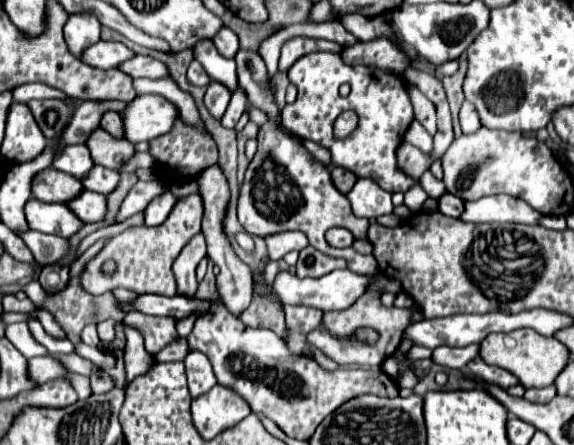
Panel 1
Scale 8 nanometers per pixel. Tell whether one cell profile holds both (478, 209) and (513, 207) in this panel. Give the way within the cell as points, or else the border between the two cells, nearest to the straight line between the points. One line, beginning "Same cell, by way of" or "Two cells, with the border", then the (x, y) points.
Same cell, by way of (496, 213)

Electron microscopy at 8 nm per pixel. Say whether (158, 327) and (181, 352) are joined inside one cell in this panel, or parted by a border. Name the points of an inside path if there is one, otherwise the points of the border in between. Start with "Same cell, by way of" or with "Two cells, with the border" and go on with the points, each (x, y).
Two cells, with the border (154, 357), (161, 350), (163, 350), (165, 346), (174, 343), (174, 341), (177, 340), (177, 338), (180, 338)

